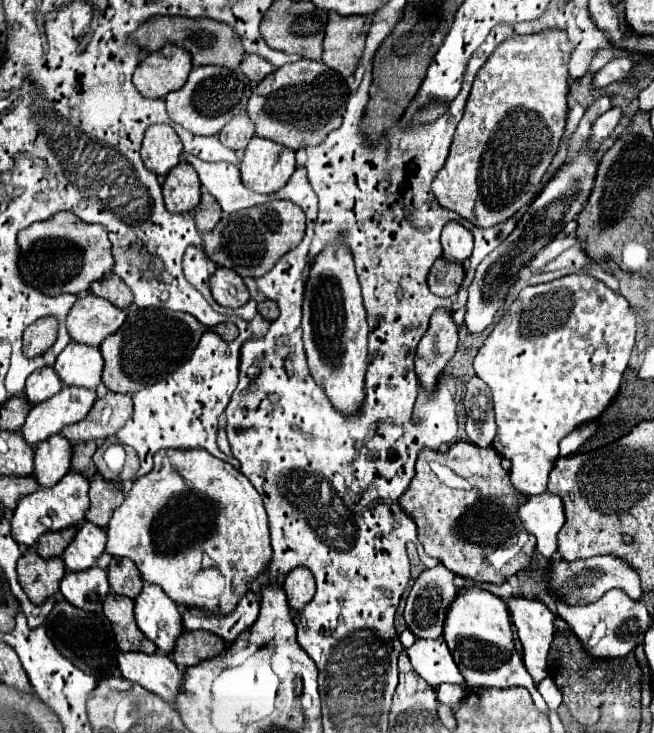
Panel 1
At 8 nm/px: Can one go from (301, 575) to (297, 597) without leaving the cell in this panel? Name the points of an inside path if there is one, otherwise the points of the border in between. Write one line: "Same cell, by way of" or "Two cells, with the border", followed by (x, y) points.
Same cell, by way of (301, 586)

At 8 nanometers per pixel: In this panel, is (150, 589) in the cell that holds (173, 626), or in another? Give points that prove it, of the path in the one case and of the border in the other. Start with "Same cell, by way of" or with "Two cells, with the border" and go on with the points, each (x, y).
Same cell, by way of (164, 606)

